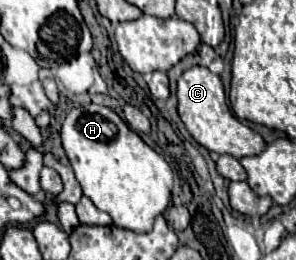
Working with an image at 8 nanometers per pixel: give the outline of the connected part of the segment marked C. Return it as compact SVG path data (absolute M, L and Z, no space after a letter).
M195 65L183 71L183 75L177 81L177 109L191 137L209 151L215 151L219 155L227 153L233 157L245 157L245 155L257 155L265 149L263 137L233 117L233 113L227 107L227 99L219 75L213 75L207 67Z

